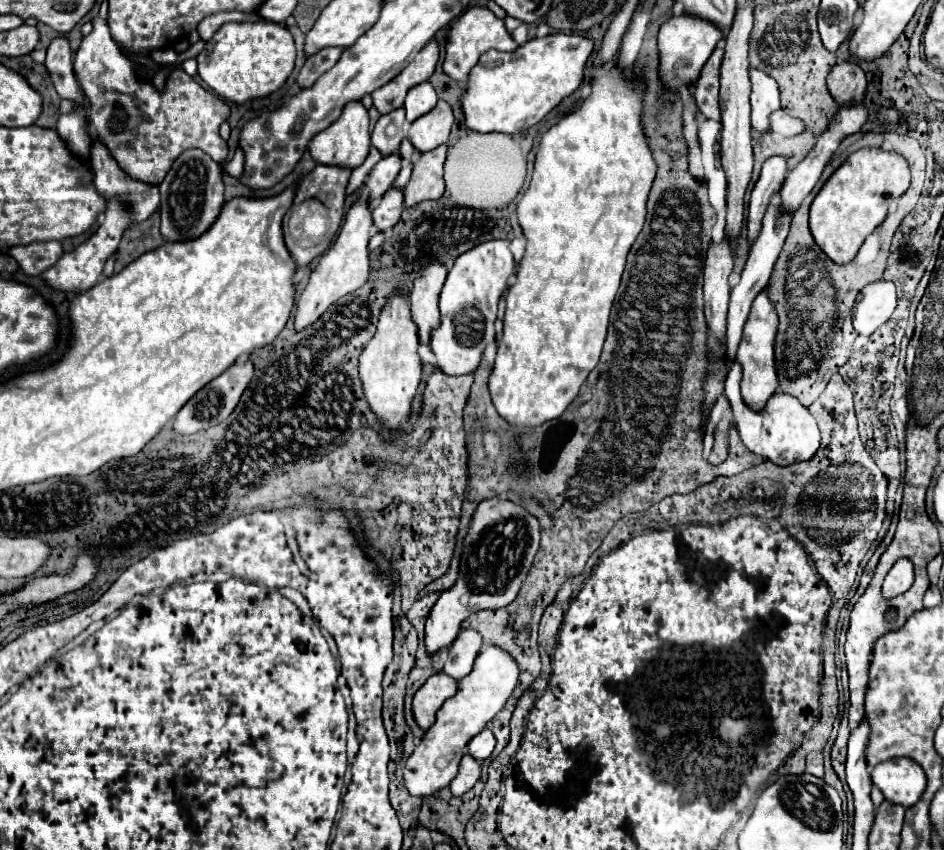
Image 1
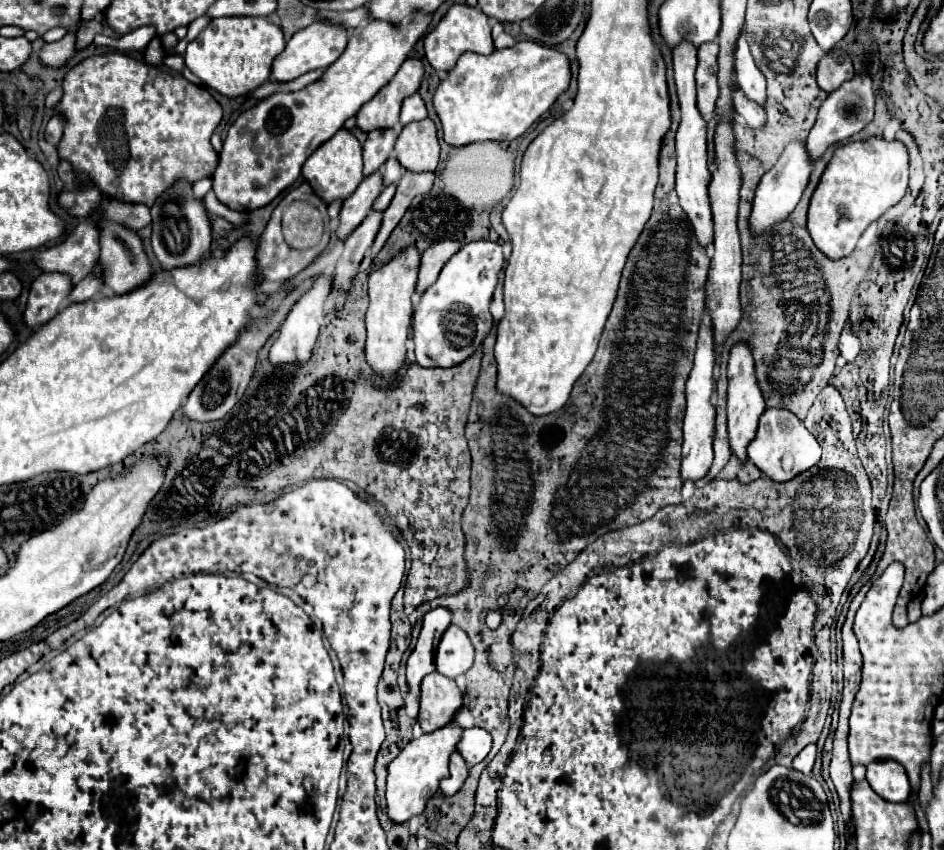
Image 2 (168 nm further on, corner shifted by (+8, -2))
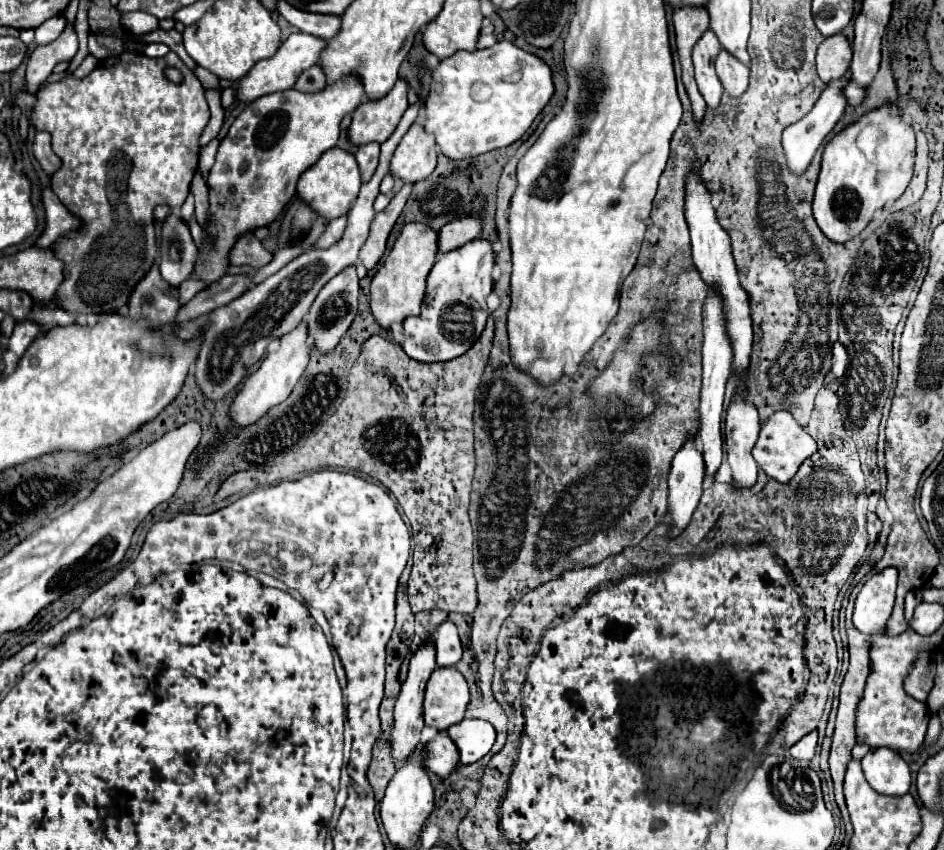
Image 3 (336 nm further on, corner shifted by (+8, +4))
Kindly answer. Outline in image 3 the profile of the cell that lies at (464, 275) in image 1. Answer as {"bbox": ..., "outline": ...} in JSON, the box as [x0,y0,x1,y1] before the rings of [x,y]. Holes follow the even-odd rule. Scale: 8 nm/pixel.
{"bbox":[402,239,494,363],"outline":[[[474,239],[454,251],[438,257],[428,275],[428,293],[418,317],[406,317],[402,323],[402,349],[408,357],[422,363],[450,361],[464,355],[486,327],[486,297],[492,291],[494,251],[484,239]]]}

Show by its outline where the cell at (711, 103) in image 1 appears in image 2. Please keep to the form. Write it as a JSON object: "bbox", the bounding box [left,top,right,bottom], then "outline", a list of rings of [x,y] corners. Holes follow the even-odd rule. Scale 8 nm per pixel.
{"bbox":[696,43,718,121],"outline":[[[706,43],[698,47],[698,69],[696,69],[696,89],[698,89],[698,111],[700,115],[710,121],[716,113],[716,99],[718,99],[718,81],[716,81],[716,63],[718,43]]]}

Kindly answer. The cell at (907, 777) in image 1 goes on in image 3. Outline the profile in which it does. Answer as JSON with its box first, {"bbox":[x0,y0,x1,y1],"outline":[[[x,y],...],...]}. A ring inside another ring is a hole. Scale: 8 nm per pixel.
{"bbox":[862,747,910,795],"outline":[[[888,747],[870,749],[862,759],[862,769],[870,787],[884,795],[906,795],[910,789],[910,769],[906,761]]]}

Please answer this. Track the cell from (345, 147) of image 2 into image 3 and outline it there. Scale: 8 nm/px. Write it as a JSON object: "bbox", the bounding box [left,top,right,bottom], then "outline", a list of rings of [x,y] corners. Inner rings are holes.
{"bbox":[298,147,362,221],"outline":[[[334,147],[334,149],[328,149],[320,157],[320,161],[316,165],[312,165],[312,169],[308,169],[300,177],[300,181],[298,181],[298,199],[302,203],[306,203],[318,217],[324,217],[324,219],[332,221],[332,219],[338,219],[338,217],[342,217],[350,211],[352,203],[358,197],[360,185],[362,185],[360,169],[356,165],[354,155]]]}

